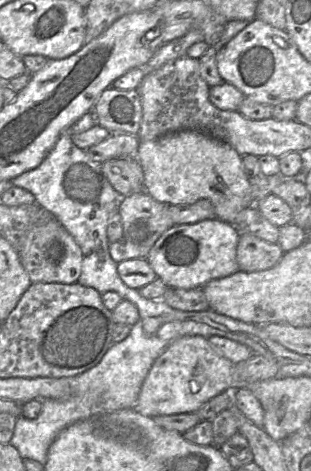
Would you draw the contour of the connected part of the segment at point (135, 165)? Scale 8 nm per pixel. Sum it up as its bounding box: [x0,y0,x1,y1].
[102,158,145,197]

